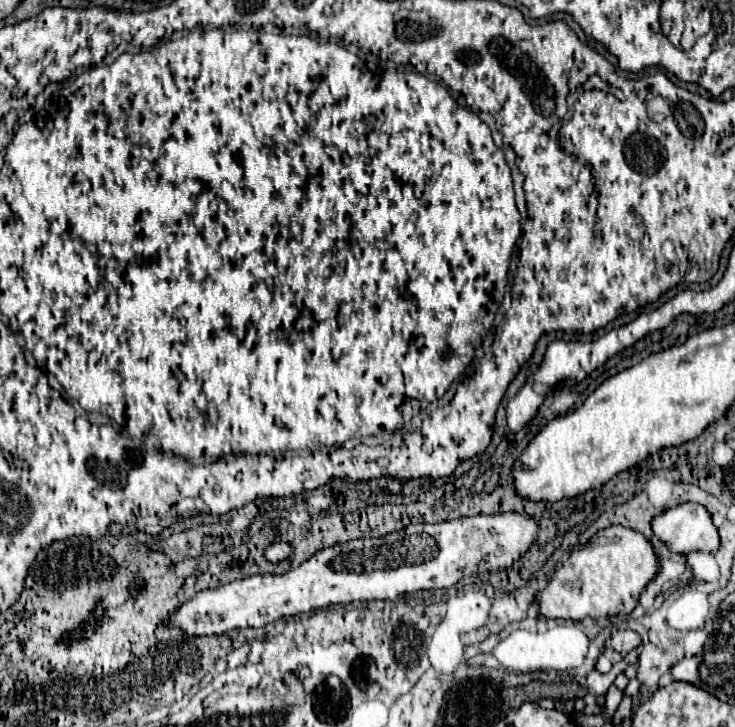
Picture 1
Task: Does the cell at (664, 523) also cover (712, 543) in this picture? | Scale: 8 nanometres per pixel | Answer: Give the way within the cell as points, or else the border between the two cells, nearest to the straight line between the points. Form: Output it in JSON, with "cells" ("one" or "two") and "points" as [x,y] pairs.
{"cells":"one","points":[[700,527]]}

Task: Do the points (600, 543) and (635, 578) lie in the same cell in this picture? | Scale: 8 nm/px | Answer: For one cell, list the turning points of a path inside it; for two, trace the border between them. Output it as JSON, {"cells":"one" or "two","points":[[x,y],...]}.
{"cells":"one","points":[[621,559]]}

